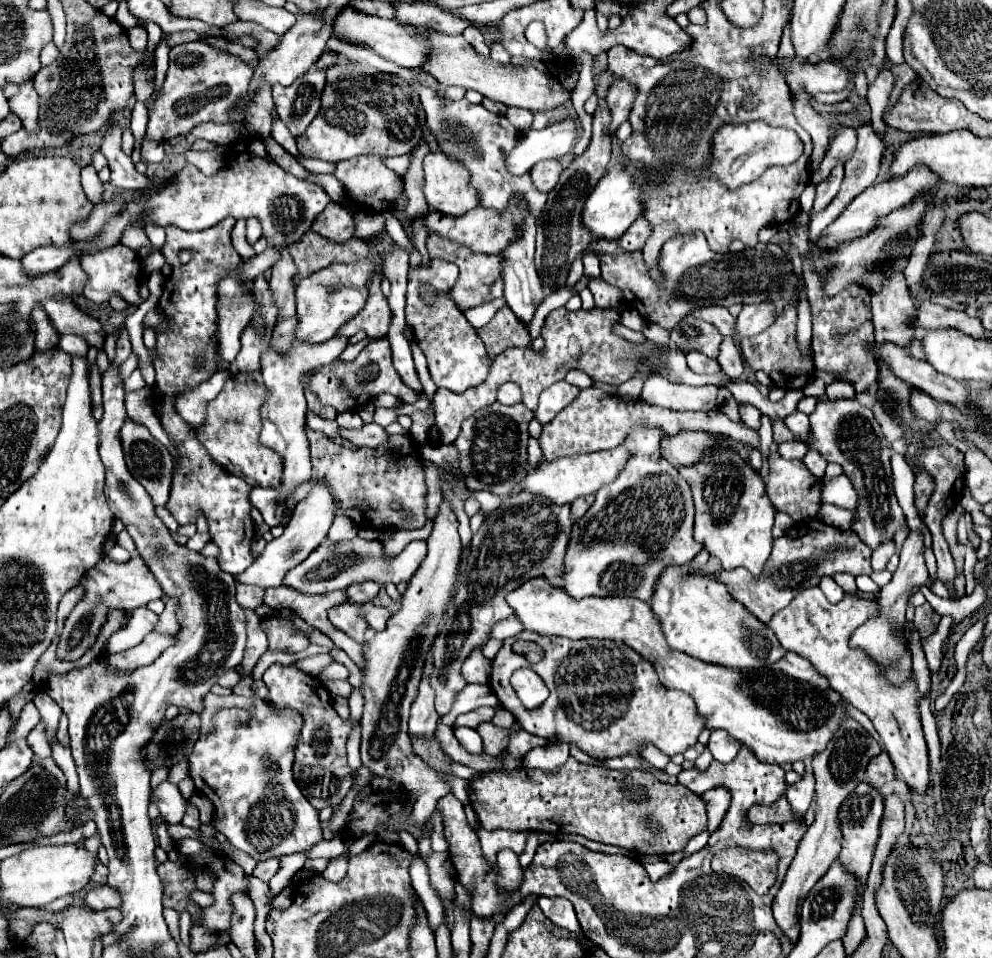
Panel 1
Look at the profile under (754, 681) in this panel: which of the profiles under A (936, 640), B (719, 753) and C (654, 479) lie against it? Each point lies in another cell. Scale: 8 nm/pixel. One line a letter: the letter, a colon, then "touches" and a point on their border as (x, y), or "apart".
A: apart
B: touches (729, 734)
C: touches (601, 596)

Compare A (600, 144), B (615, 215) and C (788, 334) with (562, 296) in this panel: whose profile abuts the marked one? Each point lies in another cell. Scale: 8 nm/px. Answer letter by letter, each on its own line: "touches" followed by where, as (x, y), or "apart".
A: touches (555, 291)
B: apart
C: apart

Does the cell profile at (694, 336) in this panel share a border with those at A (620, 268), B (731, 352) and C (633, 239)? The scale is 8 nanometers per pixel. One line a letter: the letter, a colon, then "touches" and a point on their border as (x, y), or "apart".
A: touches (679, 321)
B: touches (719, 347)
C: apart

